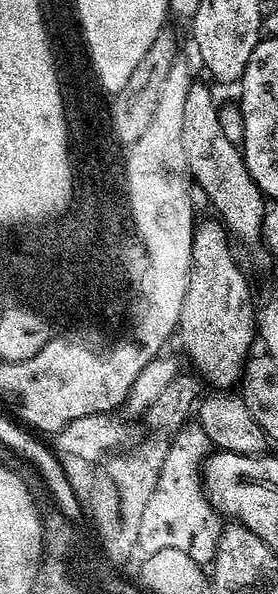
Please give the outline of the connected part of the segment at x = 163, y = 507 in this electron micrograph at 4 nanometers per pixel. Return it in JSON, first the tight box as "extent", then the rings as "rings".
{"extent":[139,422,222,566],"rings":[[[195,422],[185,423],[172,439],[170,460],[164,461],[160,467],[154,494],[150,494],[146,510],[142,510],[139,547],[144,548],[145,553],[173,548],[182,550],[182,554],[190,554],[190,558],[201,566],[212,564],[222,529],[222,517],[204,493],[202,465],[209,452],[206,434]]]}

